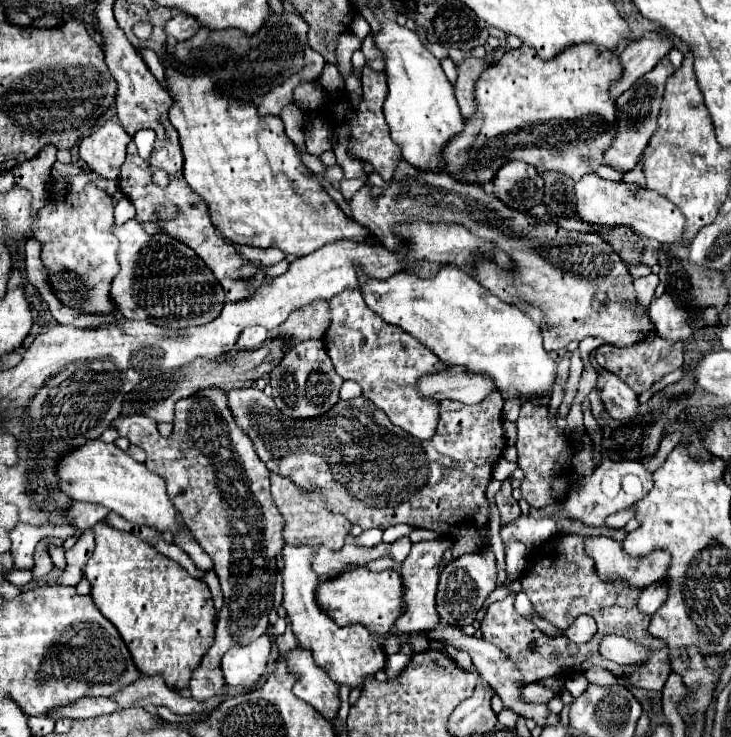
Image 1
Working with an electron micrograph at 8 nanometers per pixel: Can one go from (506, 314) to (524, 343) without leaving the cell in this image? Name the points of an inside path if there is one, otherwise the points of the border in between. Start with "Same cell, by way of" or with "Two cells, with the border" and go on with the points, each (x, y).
Same cell, by way of (512, 329)

